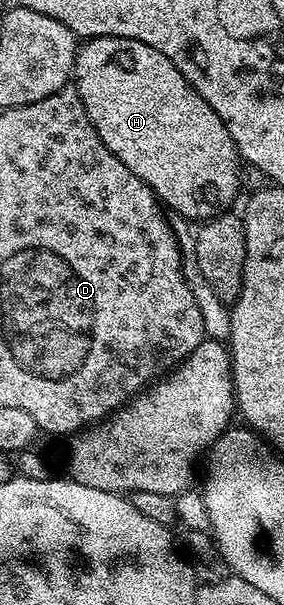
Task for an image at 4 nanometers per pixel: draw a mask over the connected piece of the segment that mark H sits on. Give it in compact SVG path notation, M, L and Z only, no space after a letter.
M92 37L83 45L86 46L83 49L81 46L77 50L74 59L72 84L77 89L80 99L84 103L84 111L88 111L88 119L96 127L104 147L108 147L108 151L112 151L112 155L116 155L116 159L120 159L120 163L124 163L124 167L128 167L128 171L132 171L132 175L136 175L136 179L144 182L171 214L173 214L172 212L179 213L180 216L187 217L190 221L205 223L210 218L227 212L233 206L230 204L233 203L234 196L240 193L238 179L240 158L232 135L228 135L228 127L224 123L224 119L220 119L220 115L216 115L216 111L212 111L212 107L208 107L208 103L204 103L204 99L200 99L198 92L188 83L188 79L184 79L184 75L180 75L180 71L176 71L172 59L160 55L160 51L156 51L156 47L148 47L148 43L140 43L136 39L124 39L123 37Z

